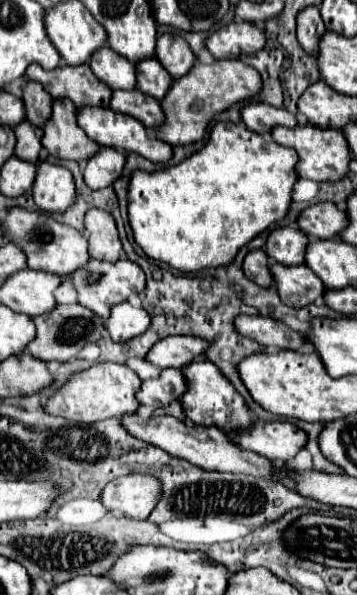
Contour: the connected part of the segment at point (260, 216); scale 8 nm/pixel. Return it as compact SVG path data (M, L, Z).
M215 122L203 148L179 164L155 172L133 170L127 186L127 202L135 242L149 258L165 262L181 272L199 272L203 268L229 264L241 246L287 214L291 190L297 182L297 160L293 148L273 142L245 128L241 122Z

